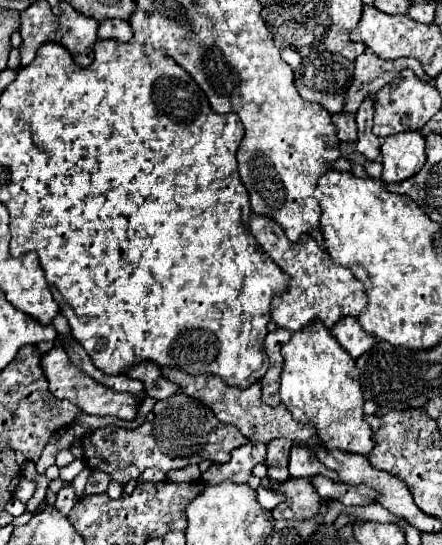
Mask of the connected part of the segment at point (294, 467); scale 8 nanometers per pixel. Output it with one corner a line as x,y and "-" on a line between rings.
293,444
291,446
291,456
289,456
289,474
293,478
313,478
315,474
323,474
331,480
337,480
337,474
333,470
329,470
325,464
321,464
315,458
315,452
301,446
301,444

